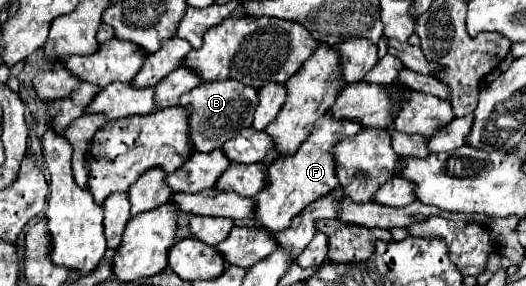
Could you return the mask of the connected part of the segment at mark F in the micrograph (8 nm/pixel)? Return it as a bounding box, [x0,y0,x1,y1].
[254,111,362,233]

